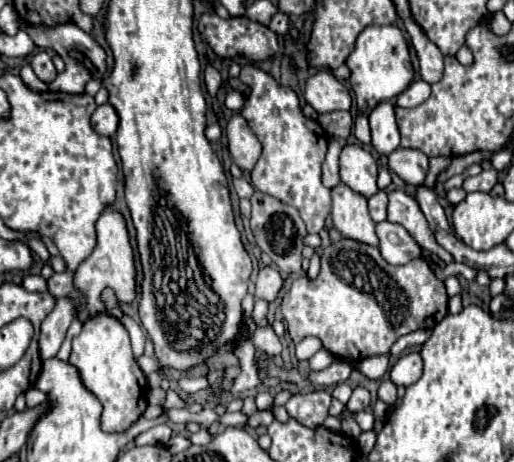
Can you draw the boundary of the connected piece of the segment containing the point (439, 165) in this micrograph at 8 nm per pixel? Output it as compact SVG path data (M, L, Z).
M432 157L430 159L430 171L428 171L428 177L426 177L426 185L434 185L436 175L440 171L444 171L448 165L450 165L450 159L448 157Z

